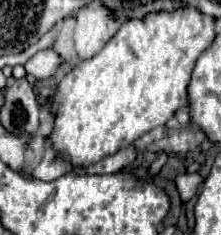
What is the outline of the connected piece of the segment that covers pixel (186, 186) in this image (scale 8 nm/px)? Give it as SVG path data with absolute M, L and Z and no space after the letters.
M186 173L186 175L178 175L176 183L178 183L178 191L182 193L182 201L188 201L190 197L196 195L198 185L204 181L204 177L200 173Z

